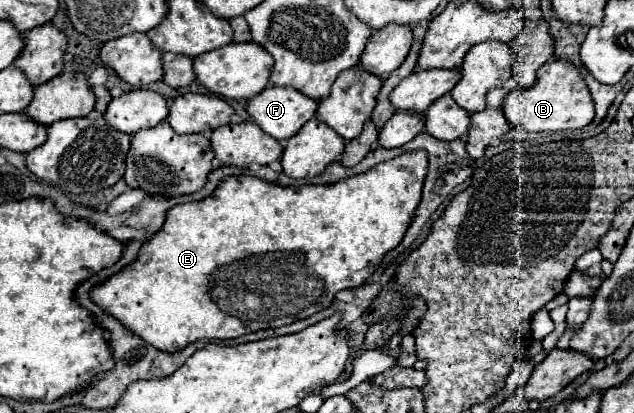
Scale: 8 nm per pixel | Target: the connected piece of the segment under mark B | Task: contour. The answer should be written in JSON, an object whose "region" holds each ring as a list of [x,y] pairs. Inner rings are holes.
{"region":[[[548,60],[538,70],[538,80],[532,88],[508,92],[504,98],[504,116],[512,126],[520,126],[526,132],[556,132],[584,128],[594,118],[594,106],[590,92],[580,76],[580,72],[568,60]]]}

